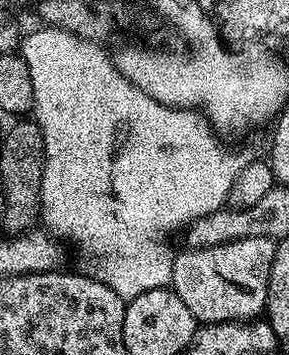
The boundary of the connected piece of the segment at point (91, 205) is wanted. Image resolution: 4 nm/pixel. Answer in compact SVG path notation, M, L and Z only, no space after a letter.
M42 25L39 26L39 28L39 31L34 31L31 35L29 32L29 34L23 38L20 54L22 60L28 65L28 73L32 73L32 93L34 94L34 110L32 115L44 133L44 157L46 160L44 161L44 177L42 178L42 214L40 219L44 224L45 230L49 231L51 235L57 235L59 239L65 241L71 248L73 248L72 246L78 247L79 253L82 254L84 258L90 259L91 269L89 268L89 270L92 272L93 278L99 279L104 285L108 285L108 289L115 291L121 299L129 301L136 297L140 297L140 293L144 293L148 289L170 287L175 252L173 250L170 251L169 245L165 243L166 234L168 234L169 231L176 230L177 227L179 227L179 229L185 229L189 227L191 223L195 223L200 217L208 217L208 213L216 213L221 207L227 206L230 190L232 189L232 181L236 181L236 173L240 173L240 169L248 161L247 156L242 156L238 151L226 151L225 145L218 140L221 138L216 134L214 128L210 126L210 120L207 119L201 111L189 107L169 107L160 101L156 101L156 97L148 97L148 93L144 93L144 89L136 89L136 85L132 85L132 81L128 81L126 77L118 72L118 67L114 63L113 58L111 58L109 54L106 56L105 53L97 47L99 45L97 42L81 39L59 27L47 27Z

